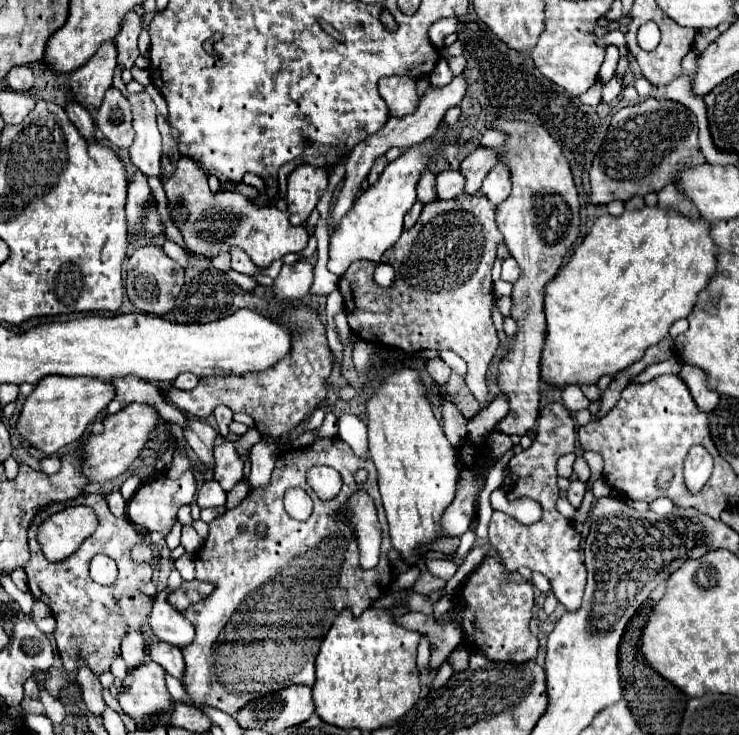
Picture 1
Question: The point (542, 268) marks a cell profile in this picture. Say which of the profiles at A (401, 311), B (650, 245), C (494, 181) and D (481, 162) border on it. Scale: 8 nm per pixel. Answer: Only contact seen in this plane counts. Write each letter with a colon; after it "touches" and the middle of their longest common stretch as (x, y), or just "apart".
A: touches (496, 225)
B: touches (543, 305)
C: touches (510, 180)
D: touches (495, 154)

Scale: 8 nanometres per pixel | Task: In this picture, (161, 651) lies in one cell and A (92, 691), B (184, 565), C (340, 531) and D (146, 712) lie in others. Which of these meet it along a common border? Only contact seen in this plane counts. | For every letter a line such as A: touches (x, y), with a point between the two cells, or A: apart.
A: apart
B: apart
C: touches (184, 663)
D: touches (158, 664)

